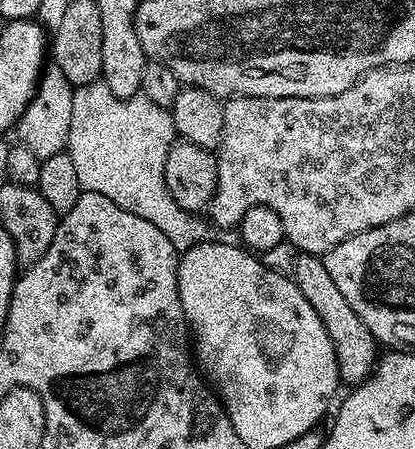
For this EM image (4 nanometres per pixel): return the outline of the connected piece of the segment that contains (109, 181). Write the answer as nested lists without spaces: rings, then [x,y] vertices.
[[[103,80],[78,85],[73,91],[73,112],[66,149],[75,165],[81,189],[99,193],[116,202],[123,210],[137,214],[137,218],[153,222],[153,226],[157,226],[157,230],[161,230],[165,238],[169,238],[169,242],[176,250],[186,250],[194,244],[206,241],[208,236],[201,225],[191,224],[192,217],[172,199],[164,182],[165,158],[168,157],[168,148],[176,136],[170,111],[153,103],[145,95],[117,97]]]

